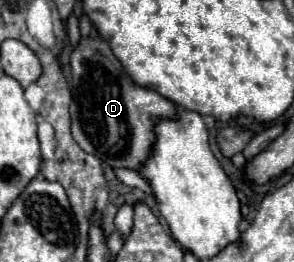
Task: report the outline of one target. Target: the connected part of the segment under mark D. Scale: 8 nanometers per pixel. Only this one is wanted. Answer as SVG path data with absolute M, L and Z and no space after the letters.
M98 36L82 38L70 56L72 64L72 136L80 148L98 156L110 168L140 170L156 134L152 134L152 118L172 118L176 106L150 88L142 88L130 80L110 46Z

